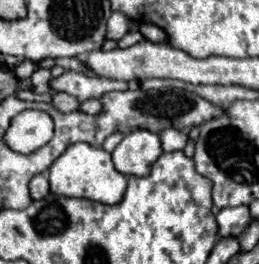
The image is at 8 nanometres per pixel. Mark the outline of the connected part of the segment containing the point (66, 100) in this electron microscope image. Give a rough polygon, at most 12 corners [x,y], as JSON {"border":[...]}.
{"border":[[54,93],[52,105],[62,113],[76,111],[78,99],[68,93]]}

